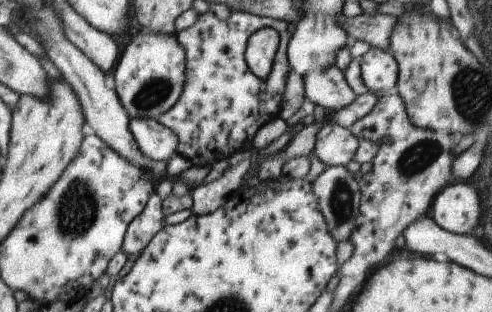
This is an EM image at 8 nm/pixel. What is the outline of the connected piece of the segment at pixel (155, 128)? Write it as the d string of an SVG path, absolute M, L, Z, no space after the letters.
M152 117L131 118L130 128L141 151L155 161L164 161L177 154L176 133Z

